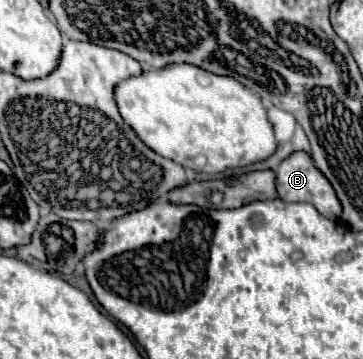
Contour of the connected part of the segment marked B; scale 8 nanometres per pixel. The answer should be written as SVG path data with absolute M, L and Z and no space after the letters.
M303 151L293 153L277 167L277 195L283 201L311 203L327 219L341 217L341 203L331 183Z

